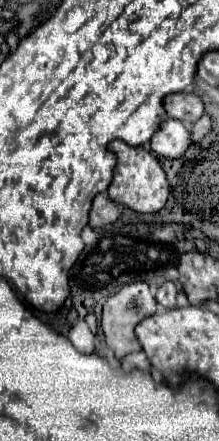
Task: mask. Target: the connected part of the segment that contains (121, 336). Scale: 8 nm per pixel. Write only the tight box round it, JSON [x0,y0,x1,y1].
[101,282,157,358]

